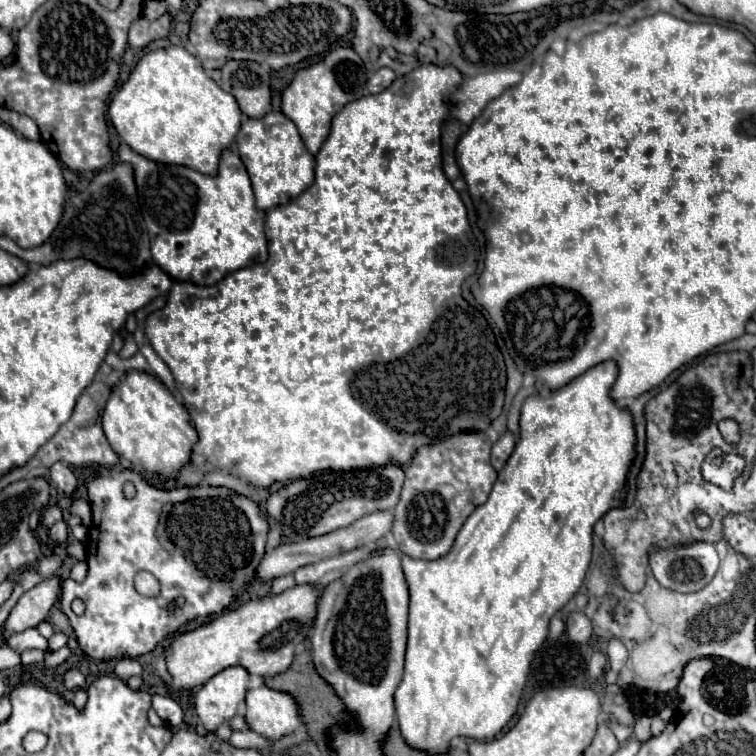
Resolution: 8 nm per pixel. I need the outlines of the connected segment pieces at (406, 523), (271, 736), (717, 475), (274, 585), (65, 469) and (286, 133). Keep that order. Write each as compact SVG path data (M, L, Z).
M463 431L461 435L453 435L449 439L443 439L441 443L431 443L417 449L417 455L405 469L405 485L401 491L401 499L393 509L393 537L401 553L413 559L439 559L449 553L461 525L477 505L487 501L487 495L497 479L497 471L491 467L489 453L491 439L485 431Z
M259 687L247 691L245 723L249 729L269 741L279 741L283 735L301 725L297 703L291 695Z
M713 449L709 451L709 455L703 461L703 477L715 485L719 485L721 489L729 491L735 483L735 479L741 475L741 471L745 469L745 457L737 455L737 453L725 453L721 449Z
M283 575L283 577L277 577L277 579L273 579L273 581L271 581L271 591L277 595L277 593L281 593L281 591L291 589L293 585L295 585L293 575Z
M64 463L51 465L50 479L67 496L77 489L77 478L73 470Z
M269 111L261 119L243 117L241 129L235 139L235 147L249 171L257 207L261 211L293 201L313 183L315 157L305 149L295 123L287 119L281 111Z

